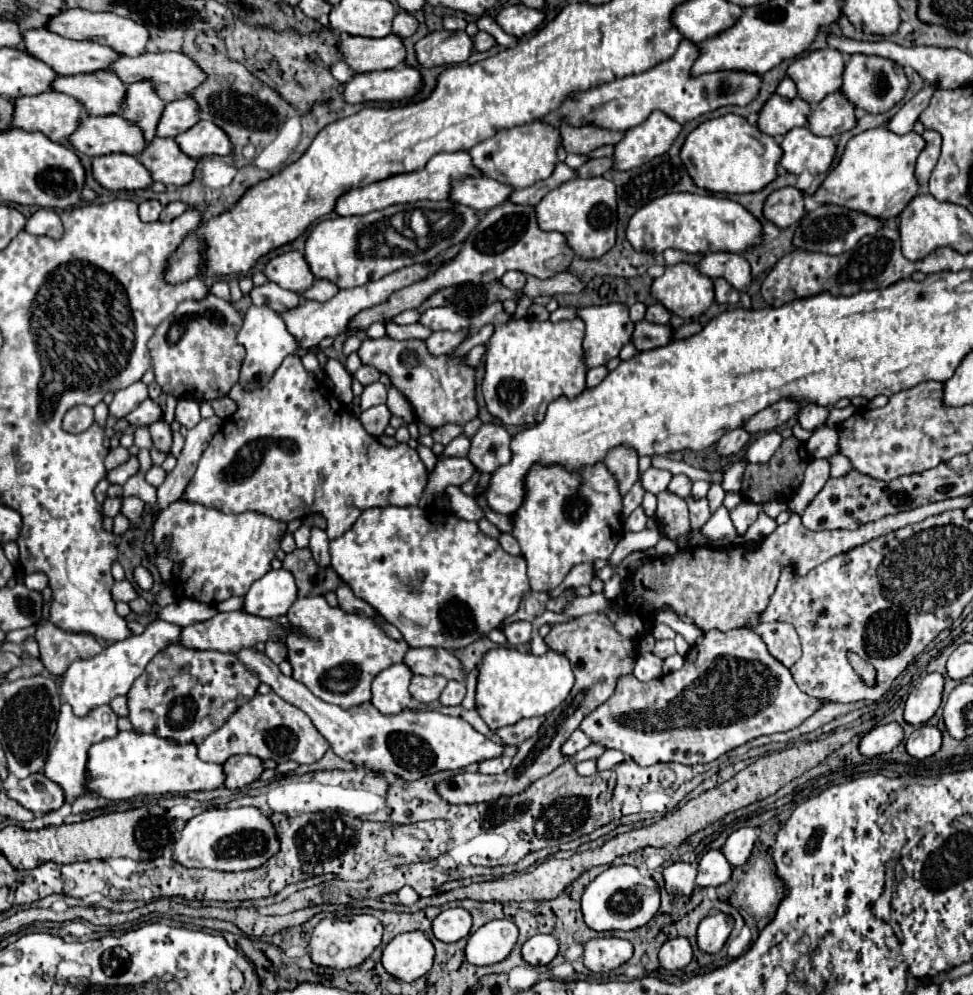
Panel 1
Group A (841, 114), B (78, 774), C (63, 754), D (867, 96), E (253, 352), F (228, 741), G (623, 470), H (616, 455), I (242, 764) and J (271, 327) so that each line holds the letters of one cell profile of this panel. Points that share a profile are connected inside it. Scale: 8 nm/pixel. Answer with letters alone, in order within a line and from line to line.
A
B C
D
E J
F
G H
I

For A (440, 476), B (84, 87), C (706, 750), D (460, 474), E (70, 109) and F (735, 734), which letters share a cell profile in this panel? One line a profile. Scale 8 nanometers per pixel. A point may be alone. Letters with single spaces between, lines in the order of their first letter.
A D
B
C F
E

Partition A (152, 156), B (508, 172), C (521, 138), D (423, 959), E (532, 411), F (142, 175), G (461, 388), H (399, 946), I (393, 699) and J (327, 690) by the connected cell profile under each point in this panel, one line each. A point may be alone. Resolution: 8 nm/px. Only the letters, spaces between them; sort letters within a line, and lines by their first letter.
A
B C
D H
E
F
G
I
J

